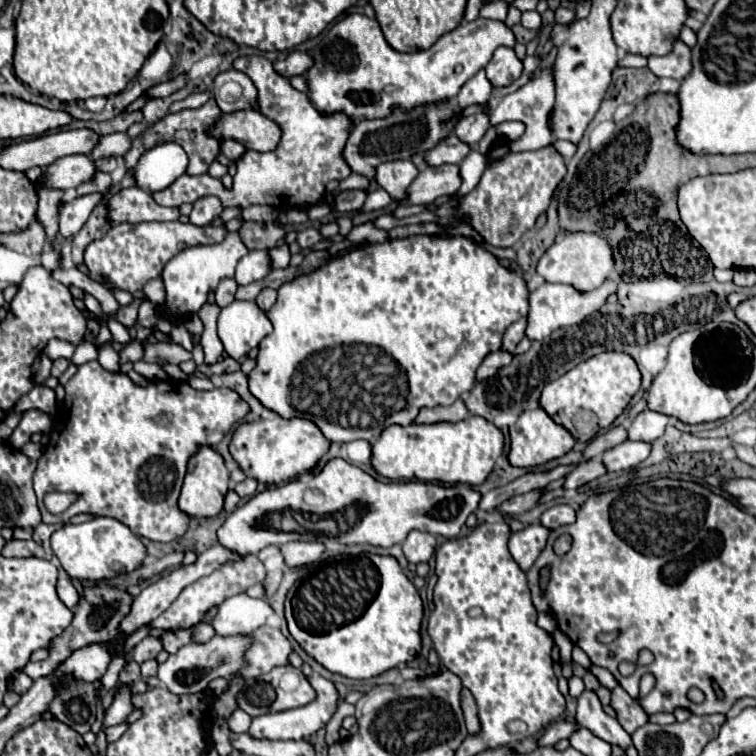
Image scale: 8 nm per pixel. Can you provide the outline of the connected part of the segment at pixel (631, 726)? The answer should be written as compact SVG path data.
M621 686L613 688L613 692L611 692L611 706L617 710L619 724L629 734L633 734L639 726L643 726L643 724L649 722L649 714Z

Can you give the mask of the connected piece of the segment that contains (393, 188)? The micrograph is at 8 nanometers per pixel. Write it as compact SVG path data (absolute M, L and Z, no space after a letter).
M393 160L383 162L375 168L375 180L381 188L385 188L391 198L399 200L405 196L407 186L417 178L419 170L411 160Z

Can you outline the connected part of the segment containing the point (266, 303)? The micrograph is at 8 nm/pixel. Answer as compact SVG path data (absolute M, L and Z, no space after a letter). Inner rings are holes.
M263 288L261 294L257 296L257 304L261 310L269 310L273 304L275 304L275 298L277 298L277 290L273 288Z

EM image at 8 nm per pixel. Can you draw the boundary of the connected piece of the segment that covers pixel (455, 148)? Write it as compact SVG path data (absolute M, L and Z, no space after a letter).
M453 132L439 142L439 146L433 146L431 150L427 150L427 154L423 154L427 166L441 166L441 164L459 164L467 152L471 150L469 144L461 142Z

